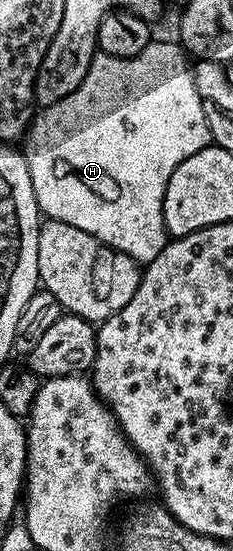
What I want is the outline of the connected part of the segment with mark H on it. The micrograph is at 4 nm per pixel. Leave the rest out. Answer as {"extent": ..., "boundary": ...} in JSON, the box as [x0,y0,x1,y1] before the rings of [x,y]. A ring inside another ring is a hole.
{"extent":[24,40,211,263],"boundary":[[[151,40],[132,58],[95,56],[84,83],[33,118],[24,148],[39,214],[52,221],[72,223],[72,227],[88,231],[88,235],[139,263],[156,259],[168,240],[162,208],[172,171],[188,155],[196,155],[211,144],[202,97],[194,82],[195,70],[186,66],[188,57],[181,44],[171,41]]]}

